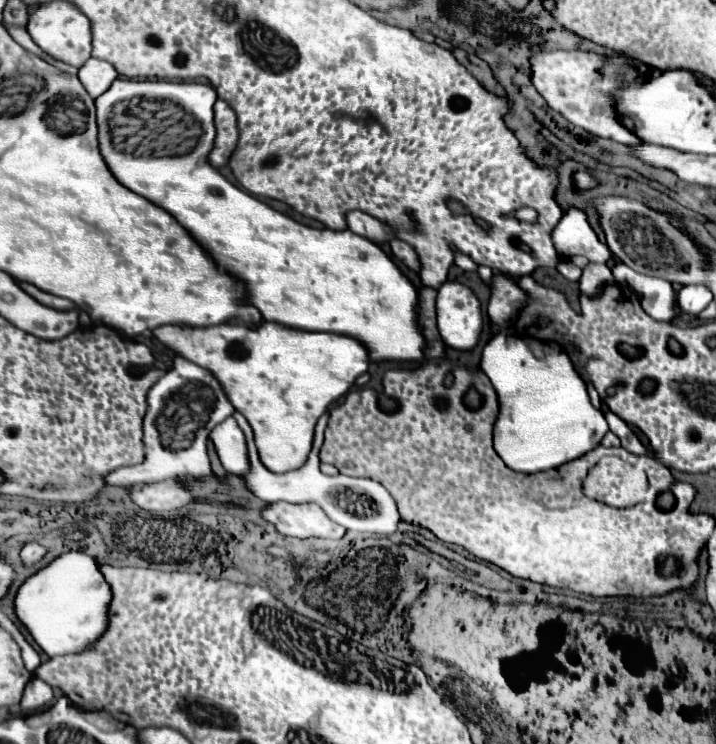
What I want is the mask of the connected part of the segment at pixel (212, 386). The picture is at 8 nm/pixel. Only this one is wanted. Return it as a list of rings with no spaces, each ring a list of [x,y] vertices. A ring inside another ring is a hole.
[[[174,357],[172,369],[156,381],[156,385],[148,391],[146,401],[148,411],[144,415],[142,425],[146,459],[142,465],[112,471],[106,477],[108,485],[118,487],[134,483],[156,483],[180,477],[212,477],[214,473],[208,457],[208,435],[218,423],[222,423],[234,413],[234,407],[224,395],[216,377],[182,357]]]

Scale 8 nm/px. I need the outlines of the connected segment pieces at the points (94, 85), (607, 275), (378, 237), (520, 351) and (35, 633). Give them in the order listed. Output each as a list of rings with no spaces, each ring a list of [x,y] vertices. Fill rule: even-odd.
[[[90,57],[78,69],[78,77],[80,77],[82,85],[86,87],[86,91],[96,99],[98,95],[102,95],[110,87],[110,83],[118,77],[118,73],[106,61],[98,61],[98,59]]]
[[[588,263],[580,277],[580,293],[588,295],[588,297],[598,297],[602,293],[604,285],[610,281],[614,281],[614,275],[608,265]]]
[[[350,211],[346,215],[346,225],[350,231],[354,231],[354,233],[370,239],[370,241],[376,241],[376,243],[394,239],[394,231],[390,227],[386,227],[384,223],[380,223],[378,219],[370,217],[364,211]]]
[[[500,331],[484,345],[480,369],[492,381],[498,393],[500,415],[494,429],[494,449],[510,469],[522,473],[538,473],[558,467],[588,453],[590,449],[600,445],[602,437],[606,435],[608,423],[602,411],[590,403],[586,383],[574,371],[574,365],[562,347],[554,347],[552,353],[546,353],[546,357],[536,357],[530,351],[526,339],[508,335],[508,331]]]
[[[70,551],[28,577],[18,589],[14,605],[18,619],[50,659],[90,649],[98,633],[106,633],[110,597],[110,585],[102,577],[100,563],[86,553]]]

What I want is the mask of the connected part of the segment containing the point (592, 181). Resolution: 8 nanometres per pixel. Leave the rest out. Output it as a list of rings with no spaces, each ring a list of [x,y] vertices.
[[[576,171],[576,175],[574,175],[574,187],[578,191],[590,191],[590,189],[598,187],[598,179],[590,171]]]

